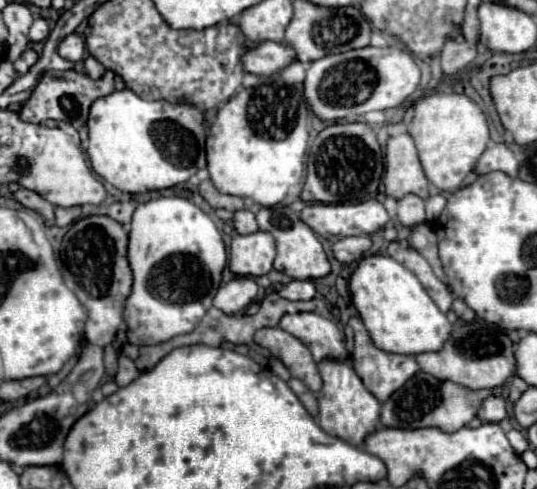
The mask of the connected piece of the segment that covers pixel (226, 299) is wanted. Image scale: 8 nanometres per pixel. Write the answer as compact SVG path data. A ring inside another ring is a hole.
M250 277L232 279L218 289L214 297L214 307L218 307L228 315L234 315L244 311L254 301L256 293L258 293L258 285L254 279Z

